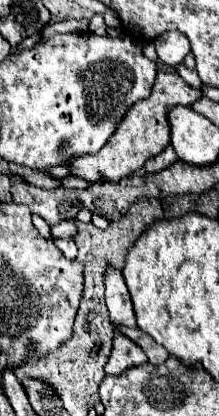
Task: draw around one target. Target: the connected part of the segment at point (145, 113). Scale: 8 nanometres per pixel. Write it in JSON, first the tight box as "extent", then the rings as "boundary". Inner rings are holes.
{"extent":[68,71,202,183],"boundary":[[[158,71],[154,87],[152,87],[152,95],[148,99],[136,103],[134,109],[130,109],[130,113],[126,113],[126,117],[122,119],[122,125],[118,125],[118,129],[108,139],[108,143],[98,151],[98,155],[76,157],[68,163],[68,167],[72,169],[72,173],[76,177],[84,177],[90,183],[100,183],[100,181],[116,183],[122,177],[132,175],[134,171],[144,167],[144,163],[148,159],[152,159],[154,155],[162,153],[168,147],[168,143],[170,143],[168,111],[176,105],[190,107],[200,97],[202,97],[202,91],[190,87],[176,71],[174,73],[172,71]]]}

